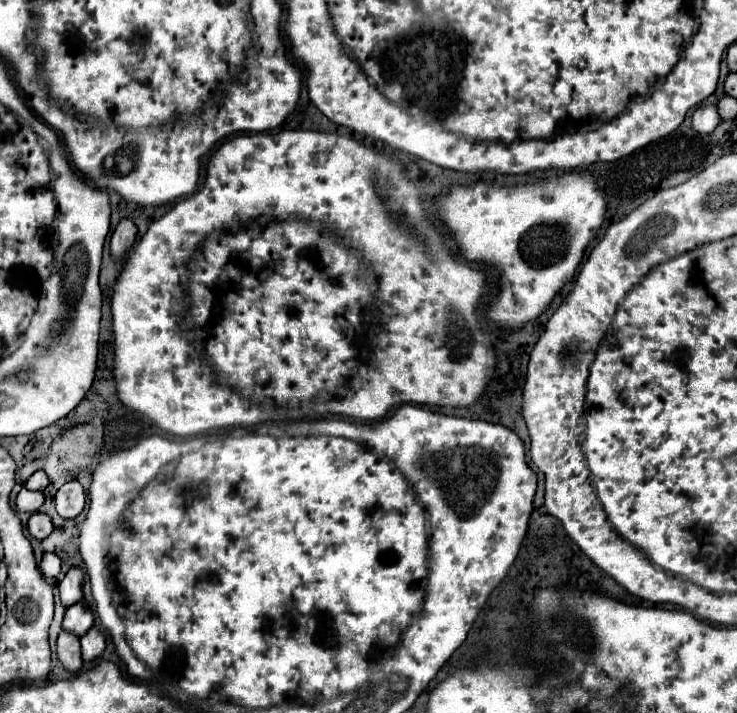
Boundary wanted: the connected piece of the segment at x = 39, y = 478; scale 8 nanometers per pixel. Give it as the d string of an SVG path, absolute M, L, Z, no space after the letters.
M39 470L39 472L35 472L35 474L27 480L25 488L29 488L29 490L45 490L45 488L47 488L47 484L49 484L47 474L45 474L43 470Z

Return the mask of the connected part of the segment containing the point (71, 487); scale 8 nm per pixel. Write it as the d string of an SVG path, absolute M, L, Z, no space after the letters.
M71 480L63 484L57 494L55 494L55 504L57 504L57 514L61 518L75 518L81 514L85 506L85 492L83 486L77 480Z

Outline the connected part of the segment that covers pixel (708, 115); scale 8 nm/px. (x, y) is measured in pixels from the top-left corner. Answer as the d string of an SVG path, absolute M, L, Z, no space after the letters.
M699 106L695 112L693 112L693 118L691 118L691 126L695 132L699 134L709 134L717 128L717 124L721 122L721 116L717 112L717 106Z

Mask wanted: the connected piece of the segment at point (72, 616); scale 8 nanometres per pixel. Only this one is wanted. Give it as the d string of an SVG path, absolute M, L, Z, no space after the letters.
M85 600L75 602L73 606L67 608L65 620L63 620L65 630L69 630L77 636L83 636L91 626L93 626L93 612L91 612L91 608L87 608Z

